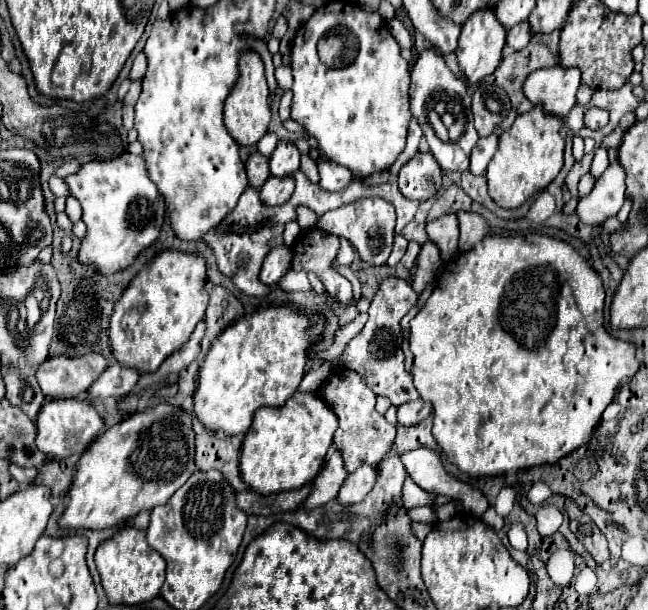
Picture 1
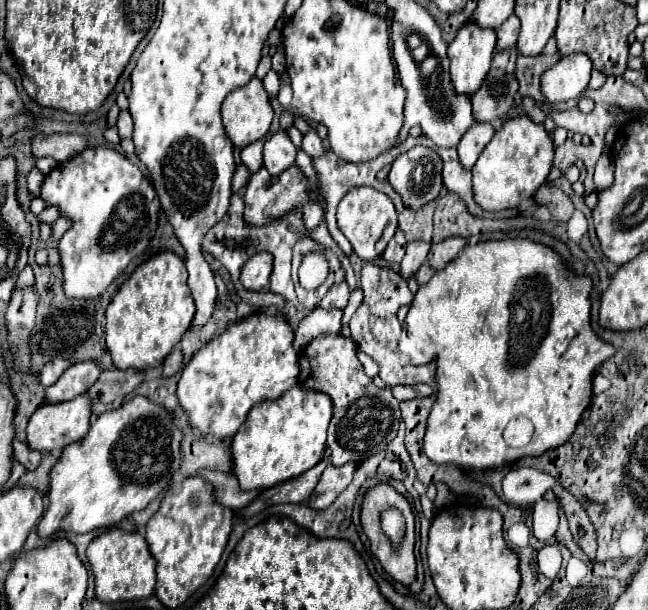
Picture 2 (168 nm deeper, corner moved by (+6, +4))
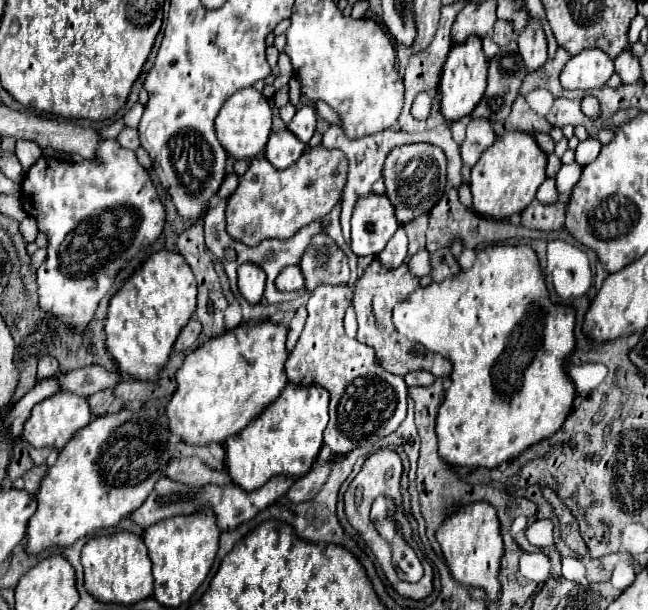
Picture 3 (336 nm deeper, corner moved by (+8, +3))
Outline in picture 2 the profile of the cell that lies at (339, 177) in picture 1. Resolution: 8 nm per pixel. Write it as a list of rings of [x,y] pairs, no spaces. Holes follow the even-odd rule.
[[[310,129],[304,139],[302,139],[302,149],[312,157],[312,159],[318,159],[318,157],[324,157],[324,153],[328,151],[328,147],[322,143],[322,139],[316,135],[314,129]]]

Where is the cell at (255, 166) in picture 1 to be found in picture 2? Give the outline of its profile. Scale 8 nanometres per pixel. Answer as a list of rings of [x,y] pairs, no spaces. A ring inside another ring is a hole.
[[[238,165],[238,167],[236,167],[236,173],[234,173],[234,181],[232,181],[232,189],[234,189],[236,193],[238,193],[240,189],[244,189],[244,187],[246,187],[248,179],[250,179],[250,169],[248,169],[246,165]]]

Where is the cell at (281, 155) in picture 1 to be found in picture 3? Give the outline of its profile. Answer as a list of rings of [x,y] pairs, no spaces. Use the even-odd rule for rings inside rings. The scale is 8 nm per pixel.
[[[280,130],[270,134],[270,140],[266,144],[266,158],[274,164],[274,168],[284,170],[294,160],[298,160],[304,150],[306,150],[306,144],[298,142],[298,138],[290,134],[290,130]]]

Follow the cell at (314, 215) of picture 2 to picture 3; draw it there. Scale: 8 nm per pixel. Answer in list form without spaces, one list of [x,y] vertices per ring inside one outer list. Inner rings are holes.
[[[324,146],[306,148],[304,154],[286,170],[276,170],[264,156],[254,158],[246,174],[240,178],[238,188],[228,198],[226,232],[234,240],[246,246],[258,246],[258,242],[270,240],[270,238],[276,238],[276,240],[292,238],[300,228],[308,226],[314,220],[320,220],[342,200],[342,186],[346,184],[346,170],[348,170],[348,162],[342,150],[326,150]]]

